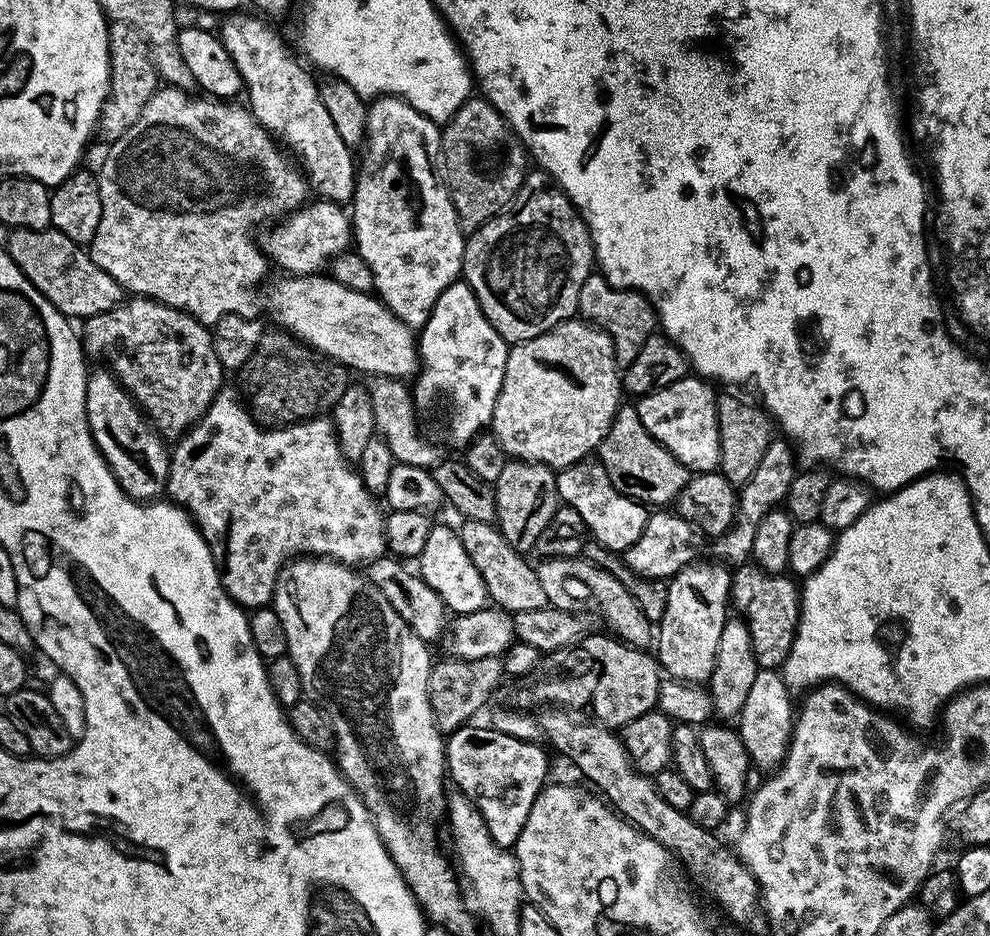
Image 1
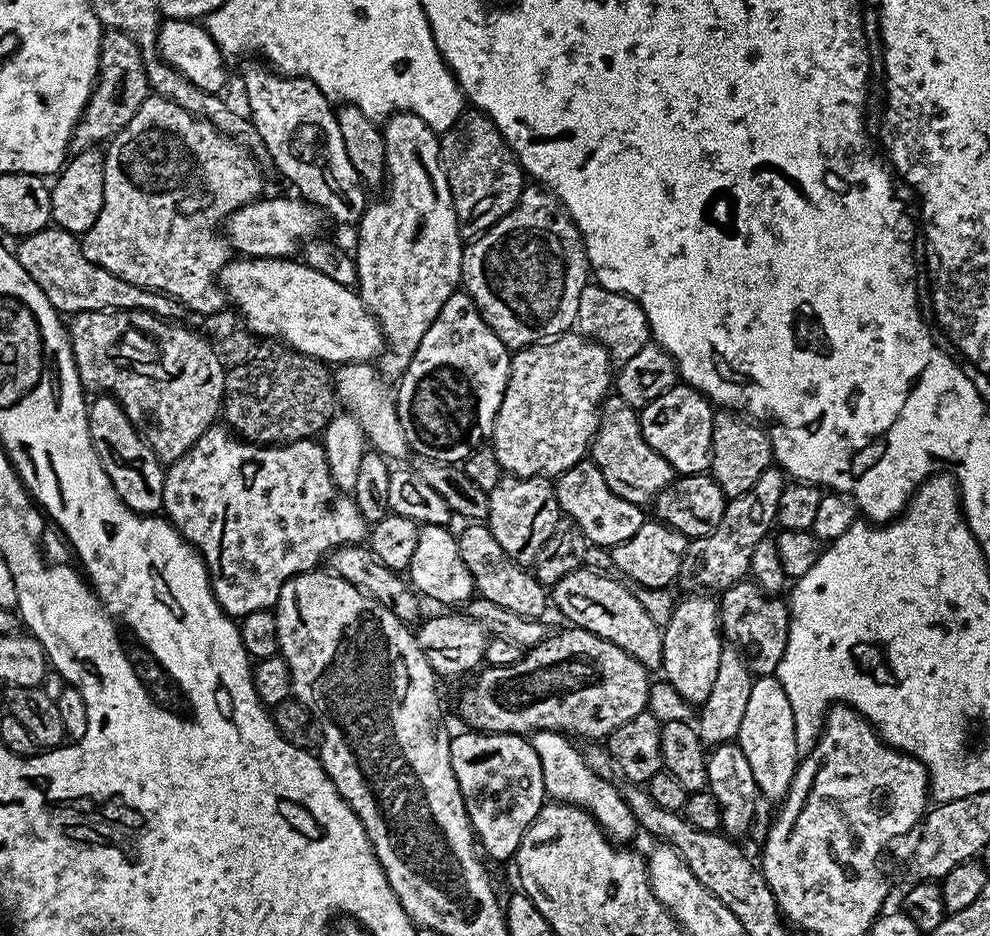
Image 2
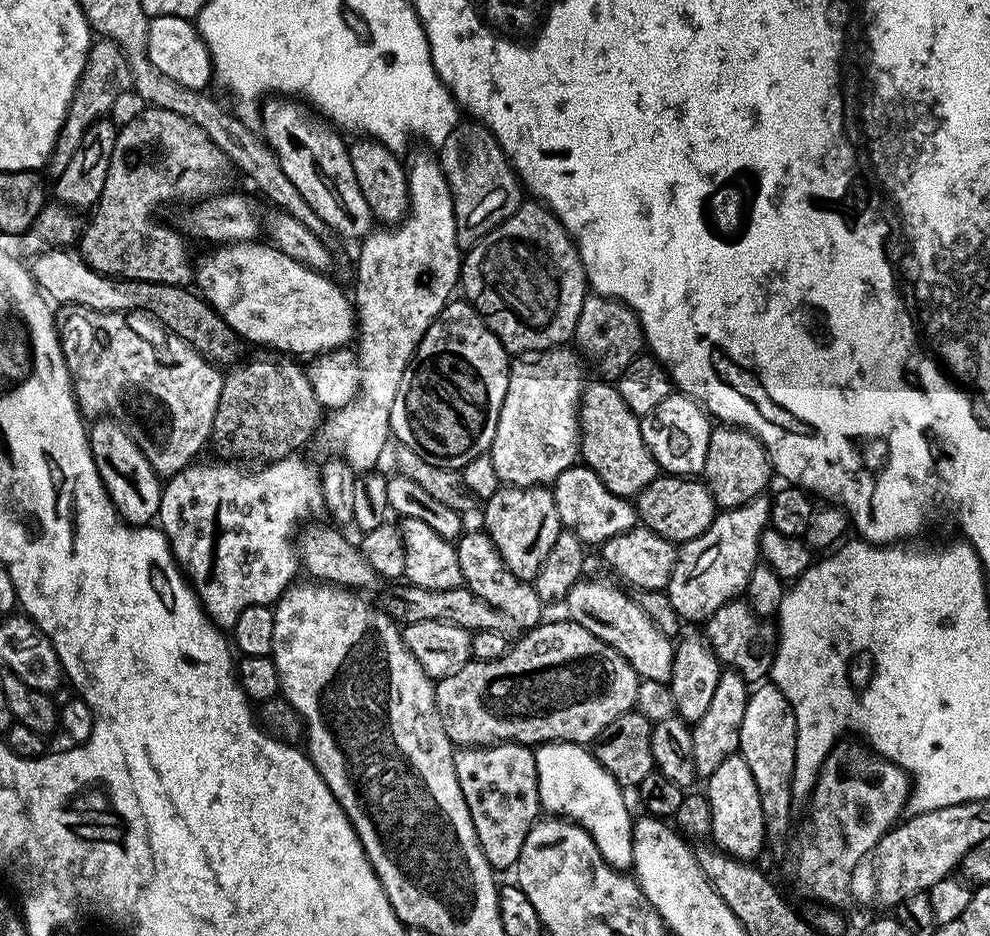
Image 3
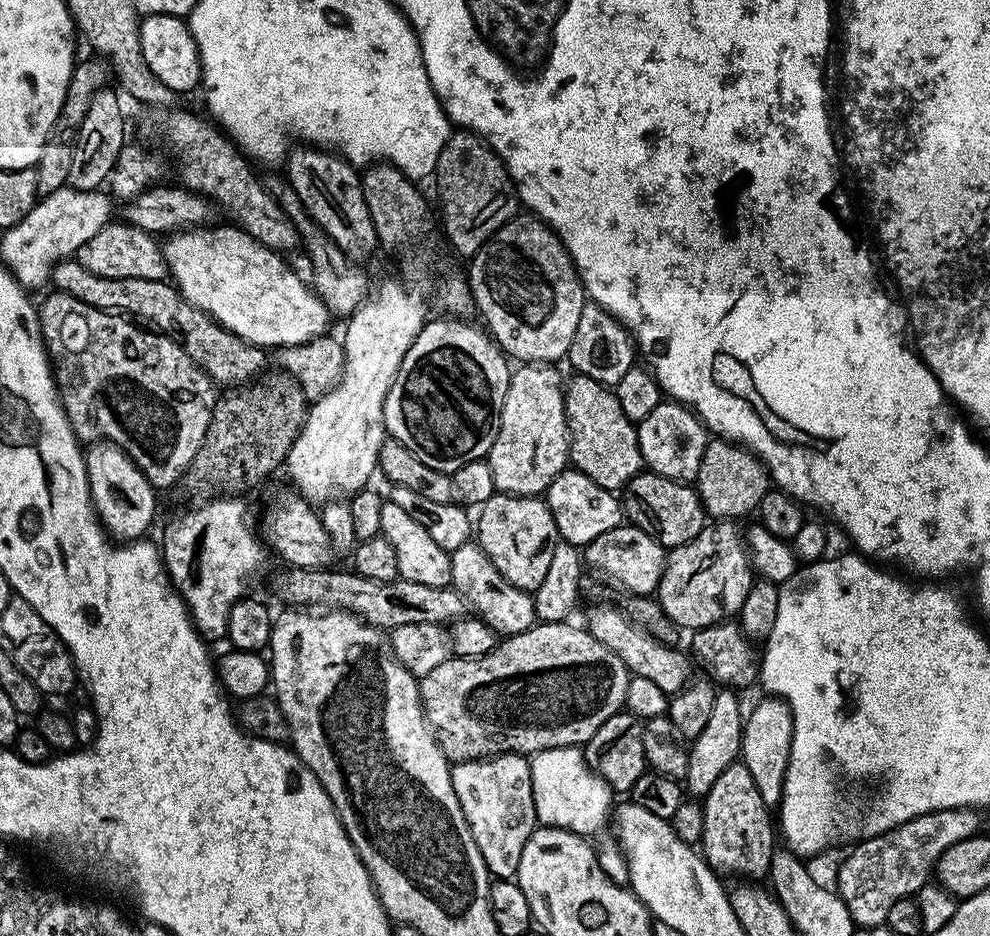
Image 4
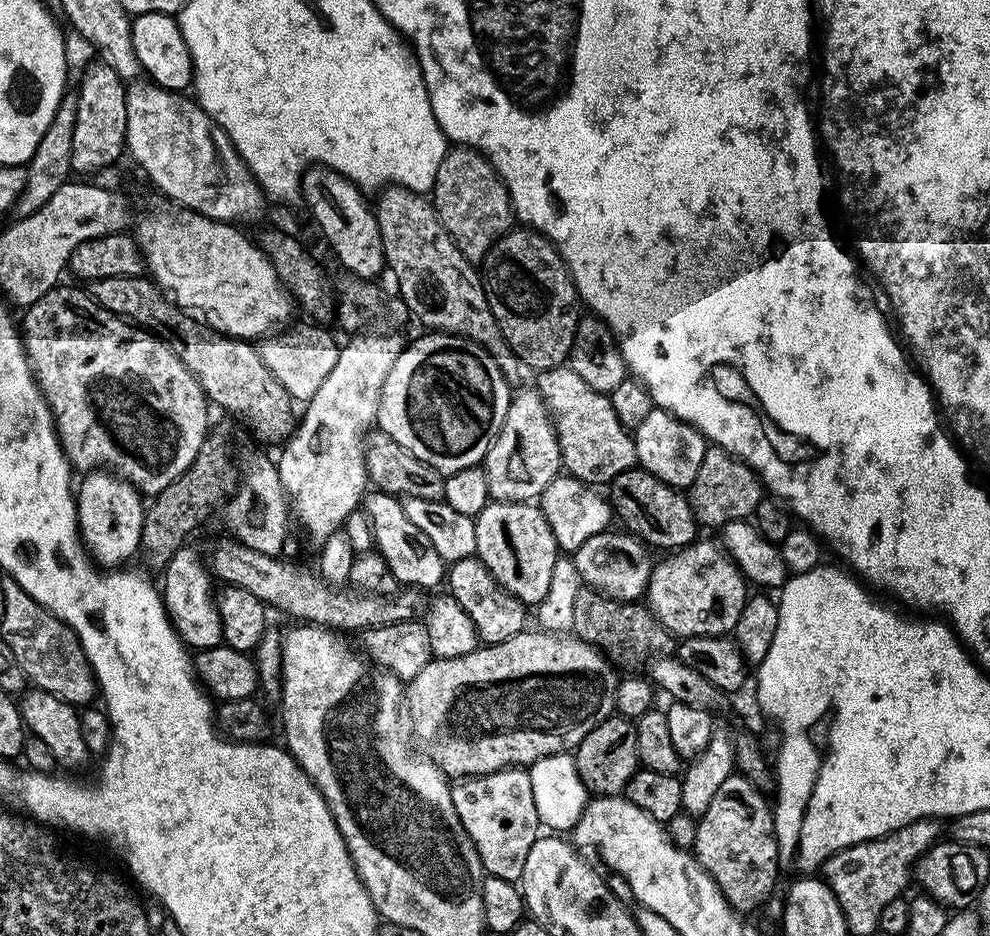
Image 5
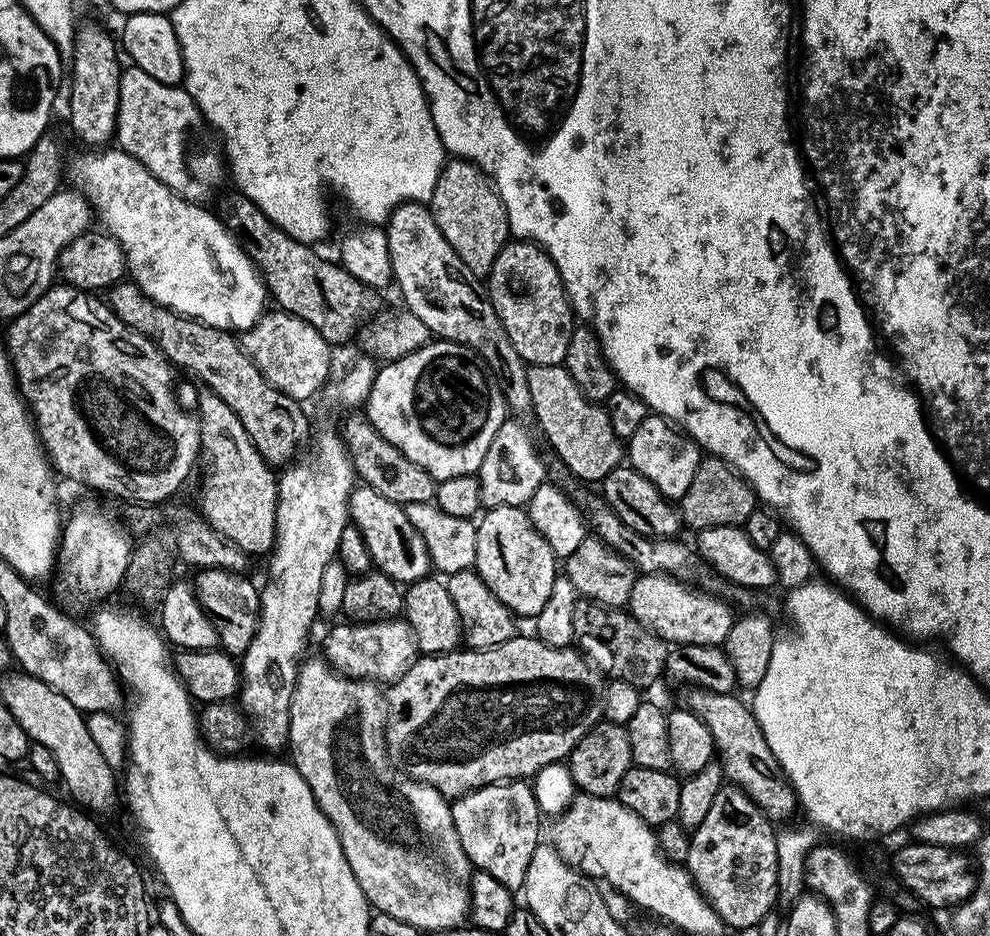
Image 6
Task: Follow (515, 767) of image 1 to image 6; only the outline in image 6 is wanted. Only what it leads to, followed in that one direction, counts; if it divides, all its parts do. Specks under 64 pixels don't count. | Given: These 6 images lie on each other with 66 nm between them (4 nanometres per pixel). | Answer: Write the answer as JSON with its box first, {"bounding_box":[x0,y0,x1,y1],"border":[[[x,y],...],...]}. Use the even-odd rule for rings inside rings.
{"bounding_box":[451,779,542,890],"border":[[[527,779],[506,780],[502,784],[487,784],[451,801],[454,826],[462,848],[466,850],[473,869],[498,878],[502,886],[513,890],[524,887],[526,866],[534,858],[536,845],[541,843],[542,813]]]}

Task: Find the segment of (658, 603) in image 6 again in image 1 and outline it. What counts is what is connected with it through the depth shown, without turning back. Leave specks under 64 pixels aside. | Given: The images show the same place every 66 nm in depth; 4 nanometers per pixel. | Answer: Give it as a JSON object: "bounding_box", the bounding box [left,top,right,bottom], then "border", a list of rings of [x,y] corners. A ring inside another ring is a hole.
{"bounding_box":[712,439,798,566],"border":[[[773,439],[772,445],[762,454],[762,462],[758,462],[758,470],[747,480],[738,492],[736,518],[731,528],[715,537],[712,552],[717,561],[728,566],[739,566],[751,557],[754,546],[754,532],[758,530],[758,522],[766,518],[768,512],[783,505],[786,494],[790,490],[790,482],[794,482],[798,471],[798,456],[793,445],[787,439]]]}

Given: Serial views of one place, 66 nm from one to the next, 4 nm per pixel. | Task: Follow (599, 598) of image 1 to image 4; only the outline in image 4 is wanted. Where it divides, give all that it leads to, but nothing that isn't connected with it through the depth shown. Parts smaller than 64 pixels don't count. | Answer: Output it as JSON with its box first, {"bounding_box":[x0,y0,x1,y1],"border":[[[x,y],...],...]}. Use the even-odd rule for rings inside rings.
{"bounding_box":[586,604,694,694],"border":[[[600,604],[597,608],[590,609],[586,621],[588,633],[598,638],[598,642],[602,642],[606,650],[618,654],[618,658],[622,658],[629,673],[652,680],[663,692],[669,694],[681,692],[690,683],[692,668],[694,669],[693,661],[685,653],[684,657],[679,652],[681,650],[679,647],[663,644],[658,638],[651,636],[646,629],[633,624],[627,612],[619,607],[616,608],[611,608],[608,604]]]}

